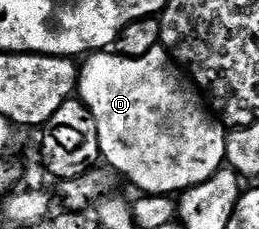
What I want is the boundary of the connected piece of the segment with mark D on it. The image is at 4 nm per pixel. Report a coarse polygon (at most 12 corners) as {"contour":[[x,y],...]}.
{"contour":[[166,48],[92,53],[101,160],[172,197],[226,163],[226,125]]}

